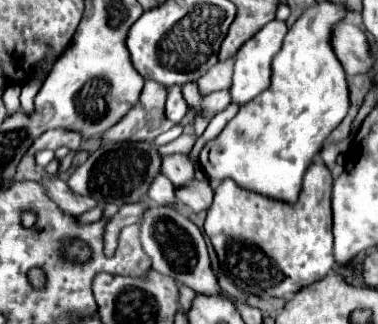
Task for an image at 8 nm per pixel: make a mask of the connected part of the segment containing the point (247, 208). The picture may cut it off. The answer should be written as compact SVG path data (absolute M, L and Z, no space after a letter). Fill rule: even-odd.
M321 162L311 164L299 200L291 206L247 192L233 180L223 180L215 188L215 200L205 220L205 234L213 244L223 274L227 274L243 292L267 298L293 296L307 284L325 278L335 264L331 182L331 172Z

